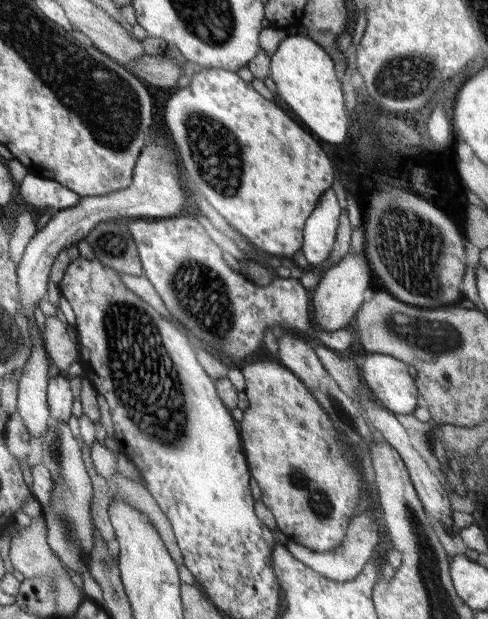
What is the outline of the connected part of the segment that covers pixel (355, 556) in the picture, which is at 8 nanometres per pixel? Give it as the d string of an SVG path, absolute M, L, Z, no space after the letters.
M364 511L351 518L342 543L332 551L326 552L326 554L312 552L307 547L296 545L291 541L288 541L286 545L294 557L299 558L299 561L304 565L311 567L312 570L316 571L316 574L323 575L336 583L352 581L372 558L372 550L375 549L379 541L378 529L380 527L381 523L374 517L374 513Z

